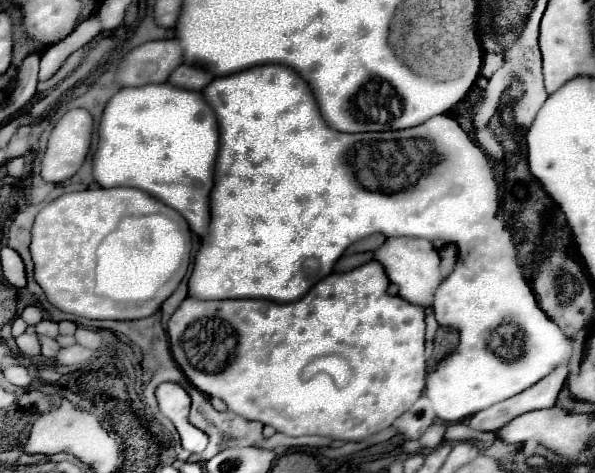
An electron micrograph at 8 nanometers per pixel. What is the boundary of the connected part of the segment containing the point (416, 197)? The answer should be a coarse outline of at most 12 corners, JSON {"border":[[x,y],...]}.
{"border":[[283,65],[203,89],[189,297],[291,303],[369,235],[457,245],[457,423],[561,365],[487,153],[449,115],[347,135]]}

